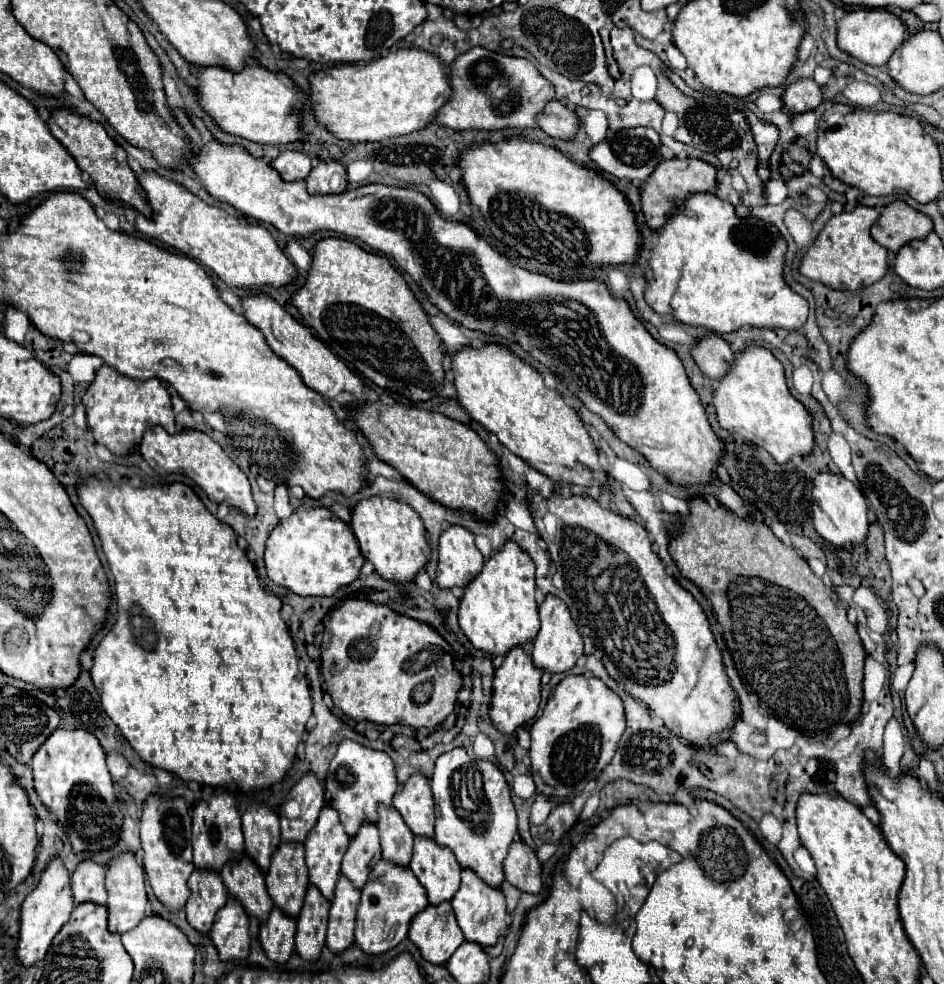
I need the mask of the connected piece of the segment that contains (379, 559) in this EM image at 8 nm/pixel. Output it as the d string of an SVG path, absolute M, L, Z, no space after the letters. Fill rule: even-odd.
M375 495L359 501L351 509L351 529L359 541L365 559L371 561L375 565L375 571L389 581L409 583L429 561L431 549L425 539L421 517L413 509L409 509L407 503L401 503L401 499Z

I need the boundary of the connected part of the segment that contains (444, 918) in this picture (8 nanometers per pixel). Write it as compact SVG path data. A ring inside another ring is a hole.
M449 901L427 905L423 911L419 911L419 915L411 921L409 939L419 947L427 961L439 965L445 965L455 949L465 941Z

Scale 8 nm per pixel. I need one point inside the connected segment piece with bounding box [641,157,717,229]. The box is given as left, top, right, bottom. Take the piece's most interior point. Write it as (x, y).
(674, 180)

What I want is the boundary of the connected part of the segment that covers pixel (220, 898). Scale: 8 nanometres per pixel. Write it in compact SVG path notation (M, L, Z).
M195 869L187 881L191 889L191 897L185 905L187 921L201 933L207 933L213 925L217 909L221 909L227 901L225 885L221 883L221 875L213 869Z

